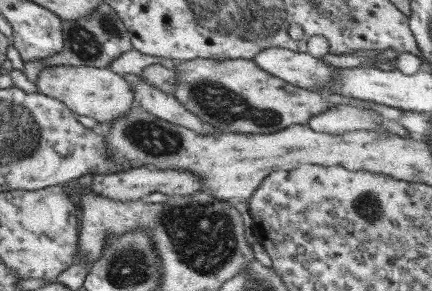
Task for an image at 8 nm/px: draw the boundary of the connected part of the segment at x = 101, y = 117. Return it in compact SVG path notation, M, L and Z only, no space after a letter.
M48 66L40 70L40 74L36 76L36 80L32 80L32 83L36 85L38 93L50 96L59 100L62 104L66 105L66 108L70 109L76 116L89 116L92 120L95 120L100 129L104 129L110 125L110 122L114 120L116 116L122 116L132 103L131 88L124 79L112 72L109 68L101 69L89 66Z

